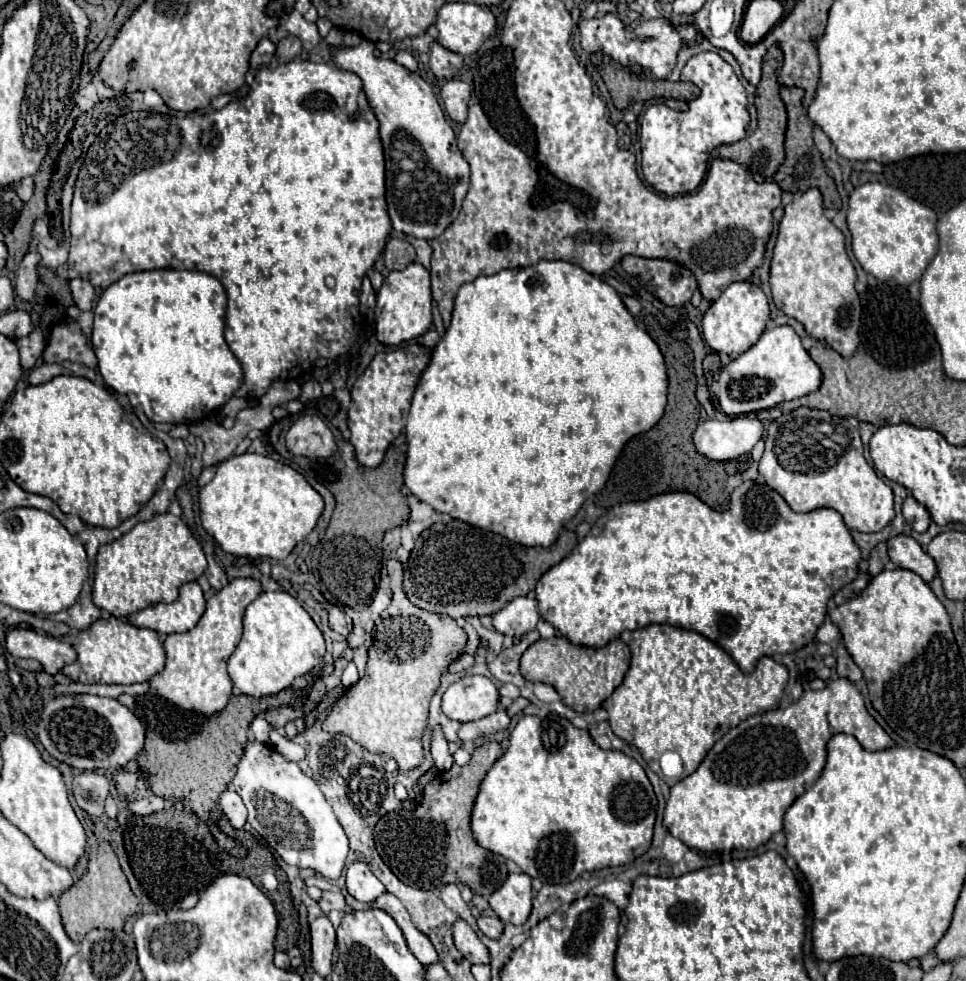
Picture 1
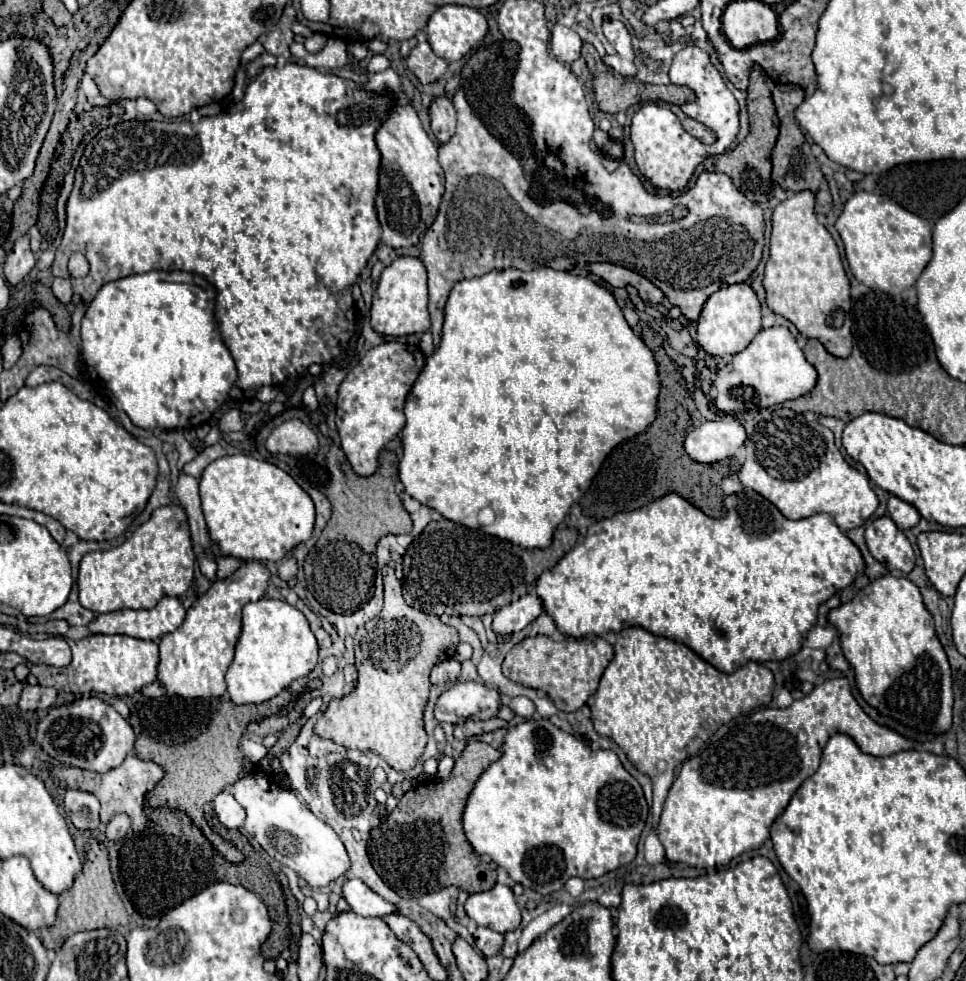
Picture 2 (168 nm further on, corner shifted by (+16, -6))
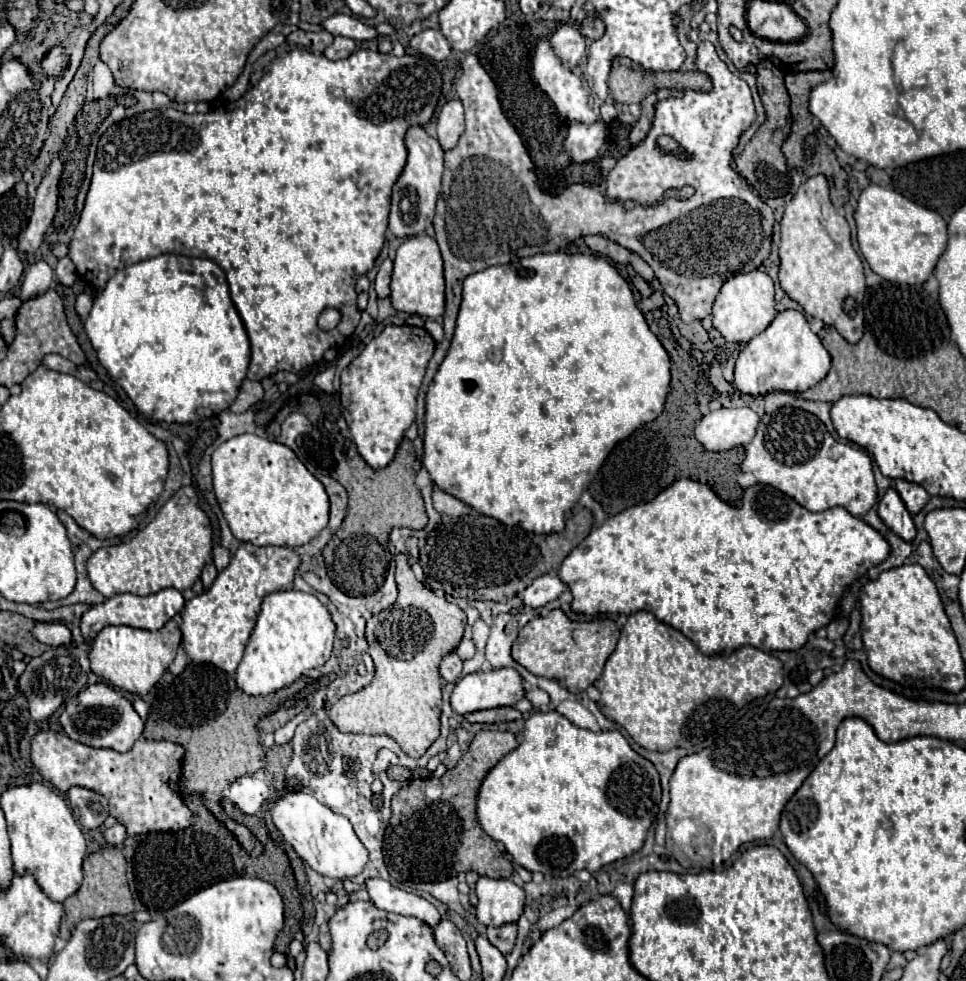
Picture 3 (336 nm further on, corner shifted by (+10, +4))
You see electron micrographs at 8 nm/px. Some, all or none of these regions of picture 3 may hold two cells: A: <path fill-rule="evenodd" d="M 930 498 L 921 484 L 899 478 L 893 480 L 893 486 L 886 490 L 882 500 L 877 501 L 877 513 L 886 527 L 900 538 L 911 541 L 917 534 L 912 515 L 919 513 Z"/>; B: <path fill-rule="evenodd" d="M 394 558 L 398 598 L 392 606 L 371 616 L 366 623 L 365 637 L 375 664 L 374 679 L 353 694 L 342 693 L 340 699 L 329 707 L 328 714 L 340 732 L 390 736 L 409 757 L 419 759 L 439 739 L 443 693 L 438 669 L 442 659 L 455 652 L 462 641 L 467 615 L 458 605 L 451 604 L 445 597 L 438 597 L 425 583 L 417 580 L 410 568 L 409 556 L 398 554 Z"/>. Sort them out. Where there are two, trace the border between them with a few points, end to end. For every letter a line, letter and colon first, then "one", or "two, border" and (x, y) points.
A: two, border (893, 486), (902, 501), (911, 515)
B: one

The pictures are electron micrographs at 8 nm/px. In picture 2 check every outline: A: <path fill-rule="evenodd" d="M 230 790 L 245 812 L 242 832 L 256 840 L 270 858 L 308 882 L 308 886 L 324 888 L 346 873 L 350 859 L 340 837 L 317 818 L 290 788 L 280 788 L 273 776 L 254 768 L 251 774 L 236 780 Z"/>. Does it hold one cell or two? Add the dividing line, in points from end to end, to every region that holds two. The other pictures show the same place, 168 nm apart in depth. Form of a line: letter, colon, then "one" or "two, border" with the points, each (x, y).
A: one

